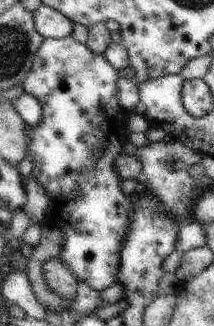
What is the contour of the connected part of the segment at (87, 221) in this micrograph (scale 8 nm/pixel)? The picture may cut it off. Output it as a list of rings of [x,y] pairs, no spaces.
[[[72,36],[64,39],[45,38],[41,46],[34,54],[34,65],[29,71],[25,82],[22,84],[25,88],[25,93],[30,94],[37,99],[40,104],[42,113],[40,122],[33,126],[33,133],[28,135],[26,143],[26,155],[32,156],[32,177],[36,183],[41,184],[49,195],[51,205],[47,211],[47,215],[43,220],[43,225],[51,225],[57,227],[63,235],[62,247],[60,250],[59,259],[62,265],[65,265],[75,277],[78,282],[86,283],[95,291],[103,292],[114,284],[118,283],[119,267],[121,264],[120,252],[123,243],[126,241],[127,235],[132,225],[130,216],[134,213],[138,197],[135,194],[125,194],[122,191],[121,177],[117,176],[114,171],[114,162],[116,158],[123,152],[123,145],[129,139],[128,121],[130,112],[123,109],[118,103],[117,98],[117,81],[119,79],[118,72],[104,59],[103,56],[92,53],[85,44],[78,43]]]

